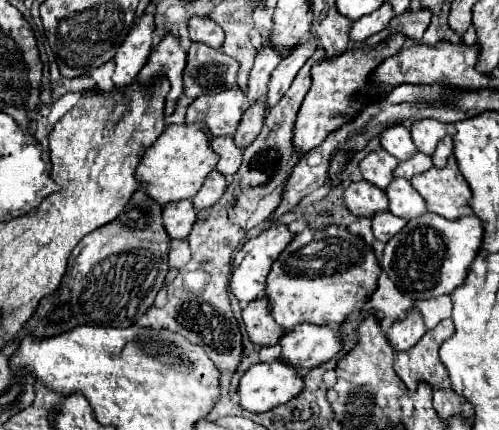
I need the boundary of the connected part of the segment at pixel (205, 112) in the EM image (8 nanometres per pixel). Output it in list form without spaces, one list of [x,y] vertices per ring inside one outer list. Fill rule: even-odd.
[[[230,87],[220,93],[200,95],[188,105],[186,121],[188,123],[204,121],[214,137],[234,135],[242,119],[244,101],[246,101],[246,93],[240,87]]]

